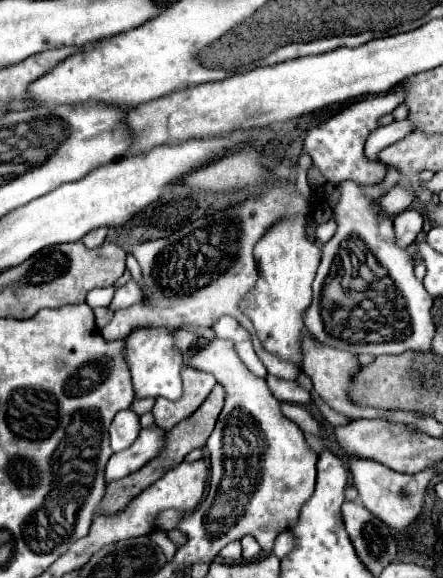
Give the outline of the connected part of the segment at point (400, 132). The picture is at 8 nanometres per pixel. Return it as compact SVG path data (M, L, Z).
M405 118L405 120L395 120L387 126L379 126L369 138L367 138L367 144L365 144L365 156L371 158L371 162L377 160L377 154L379 150L395 144L397 140L405 138L407 134L411 134L415 130L415 122Z

